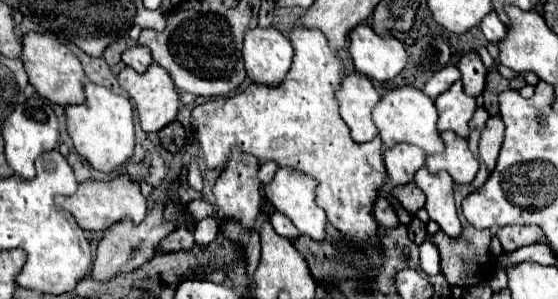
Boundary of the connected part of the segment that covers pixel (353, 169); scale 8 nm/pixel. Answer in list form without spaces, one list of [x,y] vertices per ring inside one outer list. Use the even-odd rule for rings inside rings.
[[[298,26],[292,28],[290,40],[294,46],[294,62],[284,78],[284,84],[278,84],[276,88],[250,84],[242,94],[236,94],[232,98],[216,98],[206,104],[198,104],[192,110],[190,124],[192,130],[196,132],[204,162],[208,168],[222,168],[230,156],[230,148],[236,144],[244,152],[256,156],[260,162],[274,160],[278,166],[294,166],[304,174],[310,174],[318,182],[316,204],[324,208],[328,222],[334,228],[338,228],[352,246],[372,244],[372,248],[378,254],[384,254],[382,242],[378,240],[378,222],[372,216],[372,202],[376,202],[376,196],[380,194],[380,190],[386,186],[388,180],[380,148],[382,142],[370,140],[364,144],[356,144],[350,136],[348,126],[340,118],[334,90],[338,88],[344,70],[342,70],[342,60],[328,46],[326,36],[320,30],[306,30]]]

